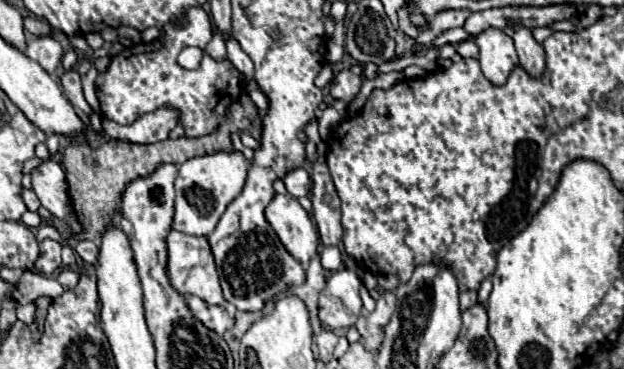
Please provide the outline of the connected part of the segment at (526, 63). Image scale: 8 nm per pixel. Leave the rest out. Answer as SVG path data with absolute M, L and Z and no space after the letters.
M513 25L513 41L521 61L521 67L531 77L541 77L545 71L545 53L543 47L533 39L531 31L521 25Z

